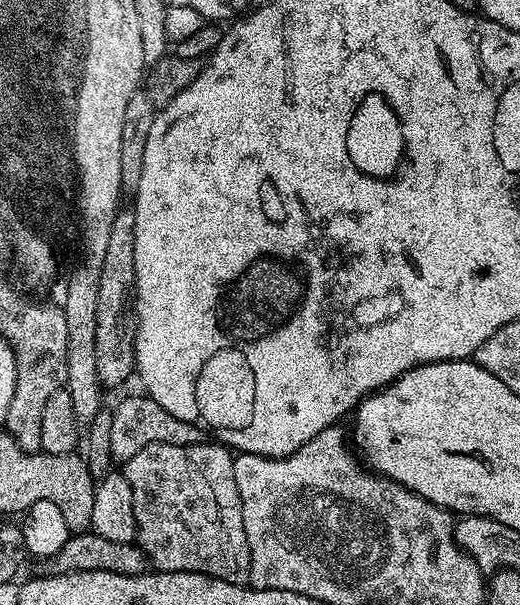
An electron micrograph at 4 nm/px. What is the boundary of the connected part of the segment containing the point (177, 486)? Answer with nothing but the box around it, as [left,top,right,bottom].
[123,441,251,584]

